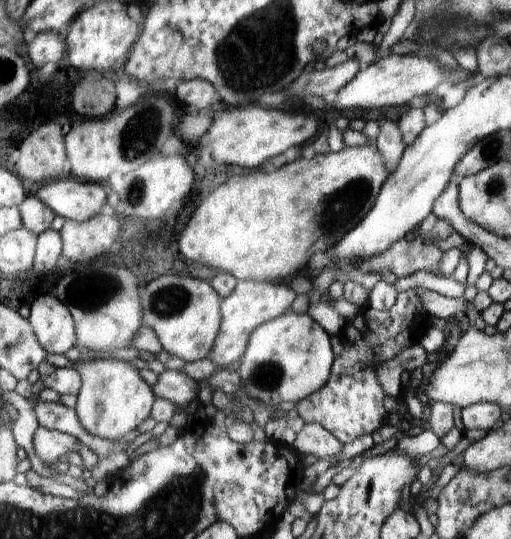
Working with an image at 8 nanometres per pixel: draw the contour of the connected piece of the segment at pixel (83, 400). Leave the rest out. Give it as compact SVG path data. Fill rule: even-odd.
M48 352L45 363L56 369L74 366L82 373L83 387L78 395L76 407L83 427L94 436L113 442L117 438L122 438L126 432L138 429L138 426L152 415L154 394L138 378L138 374L132 368L128 368L128 362L92 355L82 363L74 364L66 355Z

